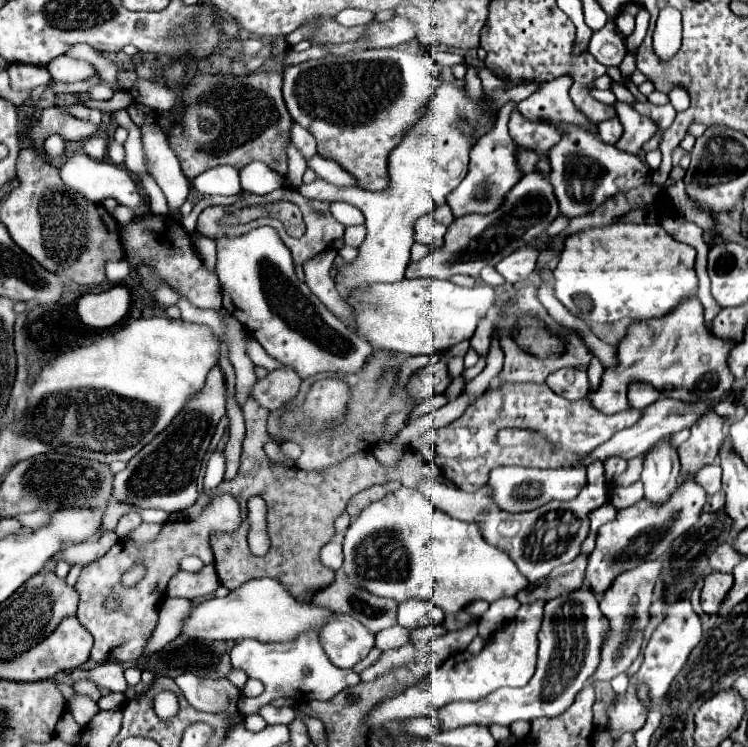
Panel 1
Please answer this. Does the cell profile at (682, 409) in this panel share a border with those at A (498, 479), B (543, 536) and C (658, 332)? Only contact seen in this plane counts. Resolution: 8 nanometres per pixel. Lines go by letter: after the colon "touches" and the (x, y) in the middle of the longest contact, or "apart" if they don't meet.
A: touches (579, 467)
B: touches (596, 462)
C: touches (682, 401)

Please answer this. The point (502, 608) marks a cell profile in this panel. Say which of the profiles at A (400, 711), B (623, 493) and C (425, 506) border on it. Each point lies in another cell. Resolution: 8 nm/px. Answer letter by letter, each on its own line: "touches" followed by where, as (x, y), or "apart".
A: touches (508, 622)
B: apart
C: touches (501, 597)

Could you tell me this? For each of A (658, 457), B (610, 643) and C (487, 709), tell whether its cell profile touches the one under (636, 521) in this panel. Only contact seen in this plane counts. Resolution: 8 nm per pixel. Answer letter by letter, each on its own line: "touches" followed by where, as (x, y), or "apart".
A: touches (669, 497)
B: touches (627, 570)
C: touches (591, 591)

